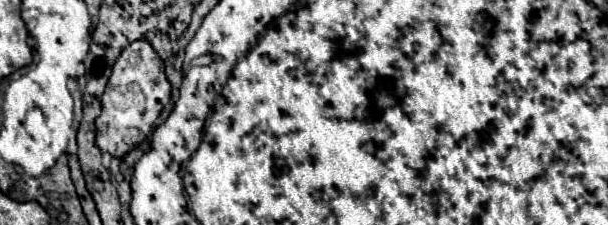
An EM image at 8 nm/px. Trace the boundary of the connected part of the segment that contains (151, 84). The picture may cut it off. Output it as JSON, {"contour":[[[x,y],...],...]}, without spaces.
{"contour":[[[136,40],[130,46],[126,46],[112,68],[106,92],[102,96],[102,122],[100,122],[100,116],[96,118],[96,146],[102,152],[108,152],[116,158],[122,158],[124,154],[128,154],[132,150],[132,146],[138,146],[146,140],[156,118],[162,112],[162,104],[170,102],[170,94],[172,94],[172,84],[168,82],[168,78],[164,74],[164,62],[152,50],[152,46],[146,40]]]}

